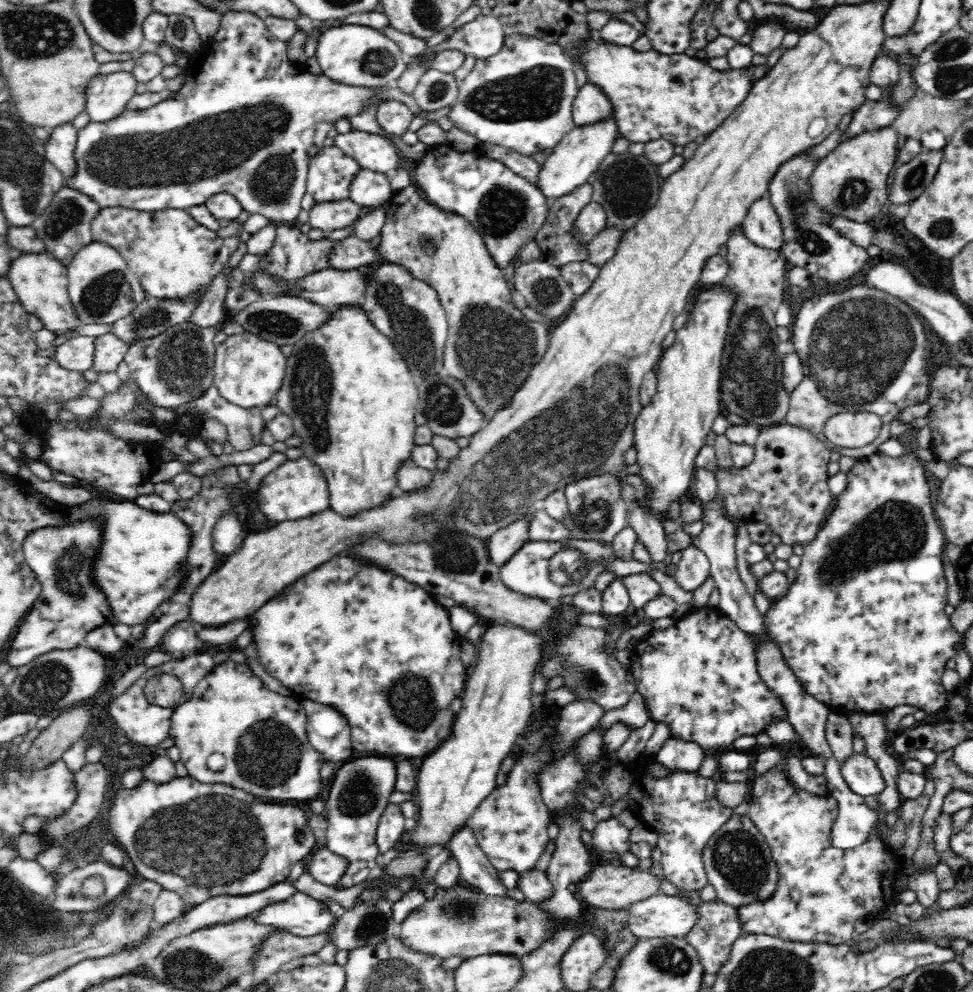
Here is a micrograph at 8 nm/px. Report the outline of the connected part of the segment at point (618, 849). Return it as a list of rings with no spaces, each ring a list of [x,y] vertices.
[[[610,817],[608,820],[596,823],[592,835],[592,846],[604,854],[607,854],[607,852],[624,854],[624,852],[632,849],[630,828],[622,824],[618,817]]]

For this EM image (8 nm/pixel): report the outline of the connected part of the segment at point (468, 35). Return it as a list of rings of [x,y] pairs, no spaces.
[[[478,15],[473,21],[458,27],[456,32],[431,49],[432,55],[446,48],[461,50],[464,54],[477,60],[486,60],[497,55],[502,47],[506,34],[500,20],[494,15]]]

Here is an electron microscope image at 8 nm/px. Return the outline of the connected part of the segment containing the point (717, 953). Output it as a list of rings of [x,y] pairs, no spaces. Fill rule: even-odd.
[[[719,899],[695,905],[698,910],[698,922],[692,928],[692,932],[684,938],[699,952],[700,962],[703,964],[705,972],[719,976],[724,963],[731,958],[731,950],[735,940],[743,935],[738,909]]]

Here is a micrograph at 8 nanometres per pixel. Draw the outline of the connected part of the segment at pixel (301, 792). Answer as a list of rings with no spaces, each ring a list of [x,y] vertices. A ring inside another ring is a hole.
[[[232,660],[216,665],[195,688],[188,701],[180,704],[184,686],[176,676],[168,673],[155,674],[145,686],[145,696],[154,706],[172,709],[171,738],[179,748],[181,761],[184,762],[190,777],[202,784],[215,784],[234,787],[246,791],[252,796],[266,796],[274,800],[310,800],[316,798],[322,790],[320,766],[325,758],[306,737],[306,713],[300,704],[300,698],[286,697],[272,692],[262,680],[254,674],[247,662],[235,663]],[[219,752],[224,756],[224,770],[212,771],[206,760],[210,754]]]

